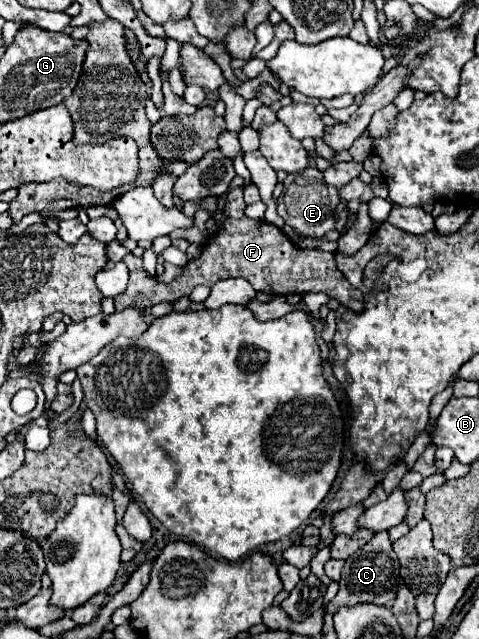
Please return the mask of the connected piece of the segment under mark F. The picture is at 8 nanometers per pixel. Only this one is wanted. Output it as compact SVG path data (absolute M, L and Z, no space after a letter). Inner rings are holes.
M235 188L227 196L225 214L227 220L223 226L209 238L207 246L203 248L203 258L197 258L185 266L185 274L175 278L173 282L165 284L159 282L157 276L149 276L143 268L141 258L127 254L123 262L127 264L131 276L129 286L123 294L115 296L115 310L123 310L129 306L151 308L157 302L175 302L181 296L189 296L197 284L213 286L217 280L225 278L245 278L257 292L267 292L271 296L287 296L287 294L301 294L301 292L325 292L331 298L339 300L343 306L361 312L363 310L363 292L345 280L345 276L335 266L335 254L325 250L301 250L297 248L281 228L275 224L267 224L261 220L251 220L245 216L243 206L243 188Z

